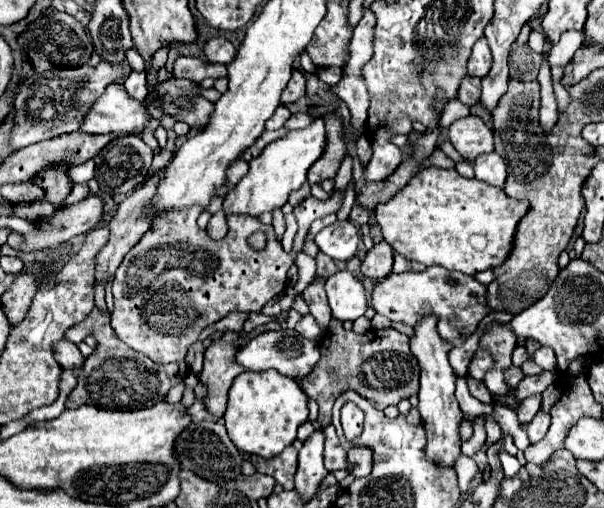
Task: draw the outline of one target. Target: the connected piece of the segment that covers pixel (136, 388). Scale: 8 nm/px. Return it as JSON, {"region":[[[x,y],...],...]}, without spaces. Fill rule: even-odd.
{"region":[[[92,310],[86,318],[86,326],[90,334],[98,338],[98,348],[86,358],[78,374],[78,386],[66,400],[66,408],[78,408],[82,404],[106,408],[106,410],[138,410],[146,406],[154,406],[164,400],[168,390],[176,386],[188,374],[188,366],[184,362],[162,364],[162,370],[154,370],[156,364],[144,354],[128,348],[112,330],[110,316],[98,310]],[[106,332],[106,338],[104,338]]]}

